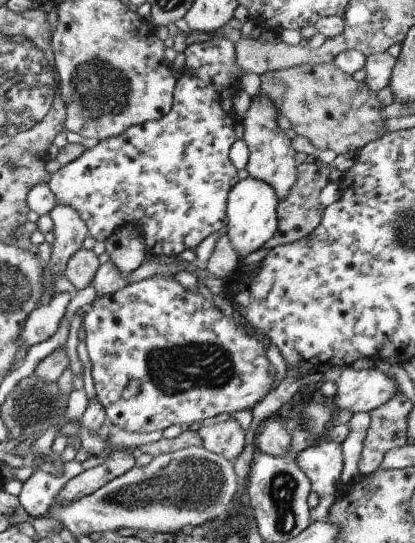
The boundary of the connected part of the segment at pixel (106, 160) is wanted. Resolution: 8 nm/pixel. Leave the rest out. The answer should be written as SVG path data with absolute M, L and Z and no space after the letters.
M212 37L211 40L206 40L206 42L186 46L186 49L183 51L186 57L184 58L183 73L177 75L172 92L171 108L165 116L162 116L162 118L156 121L148 121L130 126L128 130L124 130L124 132L118 134L118 136L100 140L96 146L92 146L92 148L88 148L88 150L85 149L79 158L62 166L62 168L51 175L47 186L52 192L54 200L56 200L56 205L72 206L72 208L76 210L76 214L82 218L82 222L84 222L87 229L87 236L91 236L95 241L104 242L116 228L120 228L120 226L124 226L124 224L132 224L132 226L138 228L138 232L142 234L142 240L144 240L144 245L146 246L146 253L167 256L168 258L178 258L178 254L183 250L193 250L204 238L208 238L210 234L217 233L226 227L225 209L227 206L228 192L236 182L239 182L238 176L236 176L237 169L228 161L227 156L230 146L235 142L234 128L238 121L232 109L232 98L236 96L237 89L239 89L237 83L241 70L236 66L234 52L232 42L224 38L217 40L215 37Z

